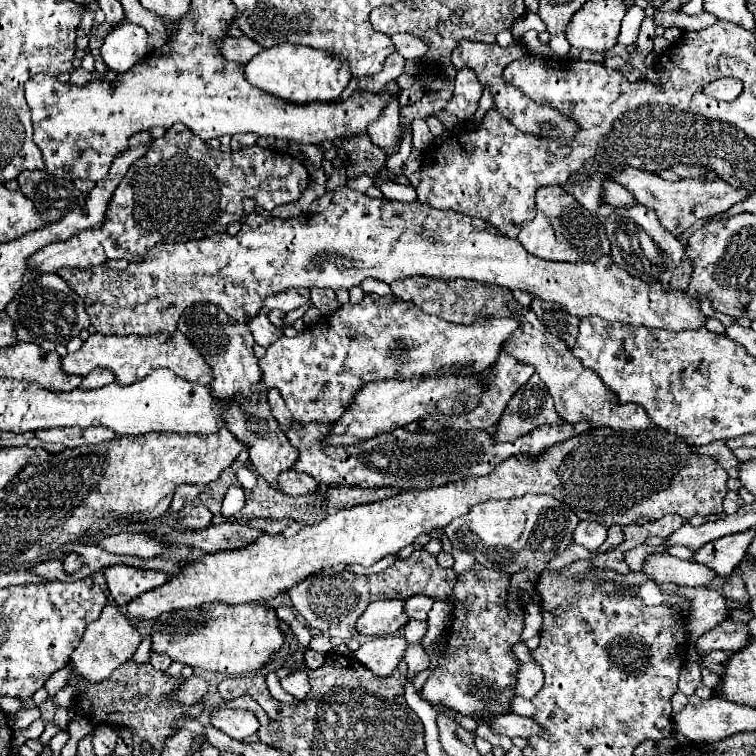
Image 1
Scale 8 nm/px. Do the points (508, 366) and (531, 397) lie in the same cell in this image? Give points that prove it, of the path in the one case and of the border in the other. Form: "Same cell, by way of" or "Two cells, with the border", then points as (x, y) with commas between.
Two cells, with the border (493, 429), (495, 429), (496, 424), (499, 422), (503, 411), (507, 408), (511, 397), (518, 390), (521, 390), (522, 386), (536, 374)

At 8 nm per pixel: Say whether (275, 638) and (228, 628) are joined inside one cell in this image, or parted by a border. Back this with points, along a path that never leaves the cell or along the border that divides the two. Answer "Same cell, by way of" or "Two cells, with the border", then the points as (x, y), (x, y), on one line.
Same cell, by way of (252, 630)

